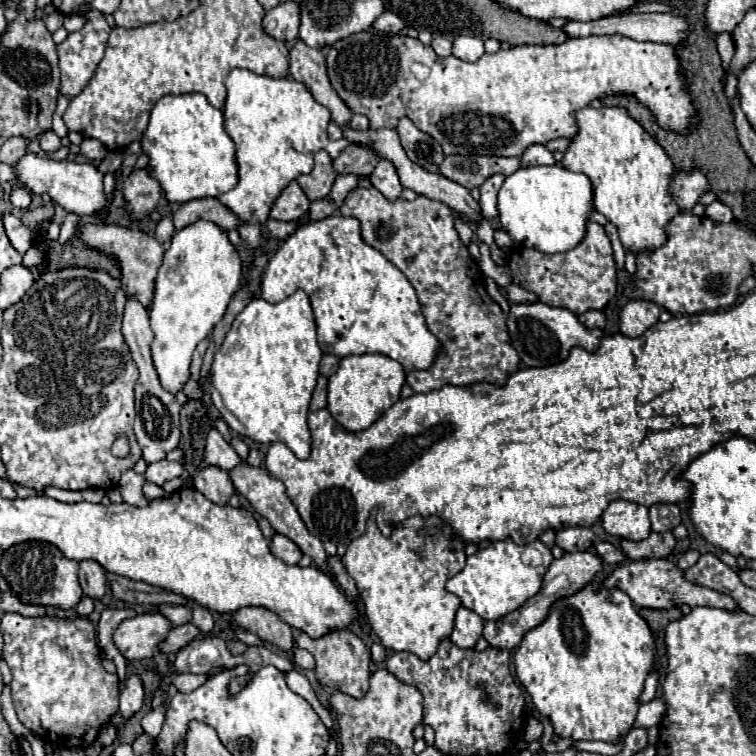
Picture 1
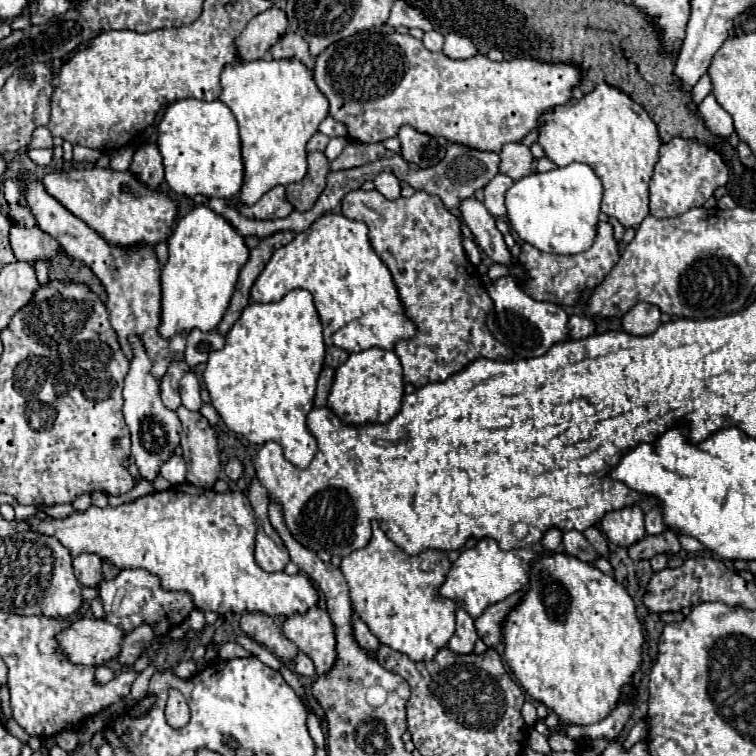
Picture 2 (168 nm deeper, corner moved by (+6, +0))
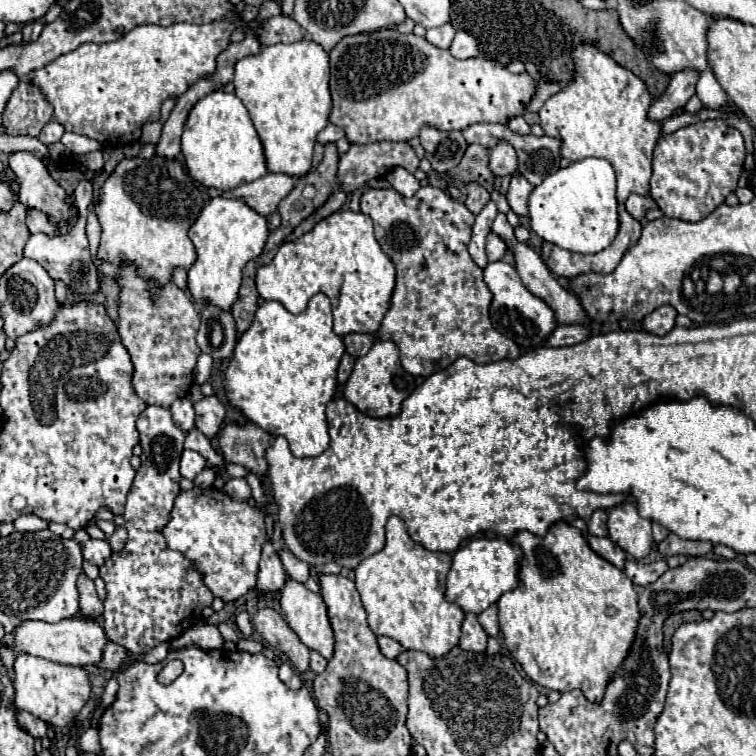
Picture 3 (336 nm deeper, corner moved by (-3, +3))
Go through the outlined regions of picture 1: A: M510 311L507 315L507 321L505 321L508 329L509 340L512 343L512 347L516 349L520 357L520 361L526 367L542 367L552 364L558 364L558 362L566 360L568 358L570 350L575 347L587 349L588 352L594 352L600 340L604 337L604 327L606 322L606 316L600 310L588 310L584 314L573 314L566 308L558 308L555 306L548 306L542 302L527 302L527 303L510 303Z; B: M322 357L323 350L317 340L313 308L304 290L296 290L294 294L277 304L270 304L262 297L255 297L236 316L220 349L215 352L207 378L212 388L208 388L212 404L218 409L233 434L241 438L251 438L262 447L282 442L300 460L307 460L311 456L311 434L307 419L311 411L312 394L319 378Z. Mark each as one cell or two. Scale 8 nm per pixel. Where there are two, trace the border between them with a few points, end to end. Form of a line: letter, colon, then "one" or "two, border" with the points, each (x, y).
A: two, border (577, 316), (577, 319), (585, 327), (596, 327), (602, 330)
B: one

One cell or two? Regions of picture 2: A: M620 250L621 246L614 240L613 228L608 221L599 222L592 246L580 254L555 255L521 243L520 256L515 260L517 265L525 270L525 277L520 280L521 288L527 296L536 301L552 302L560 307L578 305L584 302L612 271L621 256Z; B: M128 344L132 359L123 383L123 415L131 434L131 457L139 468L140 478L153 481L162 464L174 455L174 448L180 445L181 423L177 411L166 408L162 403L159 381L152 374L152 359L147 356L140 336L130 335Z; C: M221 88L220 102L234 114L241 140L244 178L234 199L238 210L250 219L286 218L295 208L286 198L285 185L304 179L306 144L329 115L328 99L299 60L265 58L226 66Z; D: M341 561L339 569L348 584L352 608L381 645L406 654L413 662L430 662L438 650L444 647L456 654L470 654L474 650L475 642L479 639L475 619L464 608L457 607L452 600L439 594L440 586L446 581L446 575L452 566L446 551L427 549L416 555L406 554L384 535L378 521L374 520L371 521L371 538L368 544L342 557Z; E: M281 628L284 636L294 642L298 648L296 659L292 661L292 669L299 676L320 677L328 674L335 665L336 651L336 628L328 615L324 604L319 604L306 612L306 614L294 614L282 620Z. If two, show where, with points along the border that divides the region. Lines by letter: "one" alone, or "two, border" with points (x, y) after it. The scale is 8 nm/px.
A: one
B: one
C: two, border (284, 185), (279, 184), (272, 187), (252, 205), (237, 205)
D: two, border (457, 607), (454, 613), (454, 630), (447, 641), (447, 646)
E: two, border (299, 652), (303, 651), (311, 659), (315, 676)

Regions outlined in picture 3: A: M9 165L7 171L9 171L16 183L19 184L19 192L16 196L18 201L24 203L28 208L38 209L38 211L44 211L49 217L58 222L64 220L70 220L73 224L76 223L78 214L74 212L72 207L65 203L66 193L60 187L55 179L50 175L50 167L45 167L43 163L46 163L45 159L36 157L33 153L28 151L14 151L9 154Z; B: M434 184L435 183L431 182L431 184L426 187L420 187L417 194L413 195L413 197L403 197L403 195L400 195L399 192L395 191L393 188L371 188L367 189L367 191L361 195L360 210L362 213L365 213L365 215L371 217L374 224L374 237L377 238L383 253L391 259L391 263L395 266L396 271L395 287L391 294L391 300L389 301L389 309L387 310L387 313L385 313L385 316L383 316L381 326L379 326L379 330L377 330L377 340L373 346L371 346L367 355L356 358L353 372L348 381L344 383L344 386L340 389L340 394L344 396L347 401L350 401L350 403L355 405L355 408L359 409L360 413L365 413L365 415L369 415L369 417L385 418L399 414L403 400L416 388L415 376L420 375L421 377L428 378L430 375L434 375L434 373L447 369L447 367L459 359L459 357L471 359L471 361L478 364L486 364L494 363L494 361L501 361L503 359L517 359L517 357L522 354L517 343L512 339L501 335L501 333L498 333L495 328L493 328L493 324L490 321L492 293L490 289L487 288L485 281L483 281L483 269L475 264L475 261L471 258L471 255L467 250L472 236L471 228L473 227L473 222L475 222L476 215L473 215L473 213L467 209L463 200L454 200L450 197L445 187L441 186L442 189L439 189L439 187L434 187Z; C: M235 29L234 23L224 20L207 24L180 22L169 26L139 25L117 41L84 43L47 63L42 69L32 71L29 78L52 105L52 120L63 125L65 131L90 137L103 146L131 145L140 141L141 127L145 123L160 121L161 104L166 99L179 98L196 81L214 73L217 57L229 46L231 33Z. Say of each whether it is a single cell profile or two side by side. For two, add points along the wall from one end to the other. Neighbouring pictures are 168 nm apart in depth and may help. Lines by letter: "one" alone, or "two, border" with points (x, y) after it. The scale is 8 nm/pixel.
A: one
B: two, border (377, 339), (390, 340), (396, 346), (401, 367), (413, 377)
C: one

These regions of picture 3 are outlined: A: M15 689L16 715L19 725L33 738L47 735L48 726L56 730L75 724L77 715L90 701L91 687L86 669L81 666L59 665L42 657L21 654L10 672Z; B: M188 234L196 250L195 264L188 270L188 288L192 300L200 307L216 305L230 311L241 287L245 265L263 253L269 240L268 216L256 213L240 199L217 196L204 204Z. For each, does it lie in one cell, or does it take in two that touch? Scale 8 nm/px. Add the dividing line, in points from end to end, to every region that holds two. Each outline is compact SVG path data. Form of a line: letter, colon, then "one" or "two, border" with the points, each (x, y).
A: two, border (16, 710), (27, 710), (48, 725)
B: one

